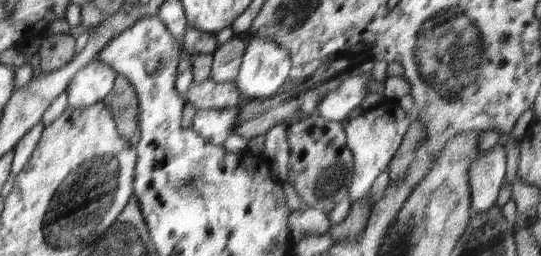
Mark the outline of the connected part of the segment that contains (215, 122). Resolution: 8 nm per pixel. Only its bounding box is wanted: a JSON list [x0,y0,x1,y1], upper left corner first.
[193,101,244,145]

